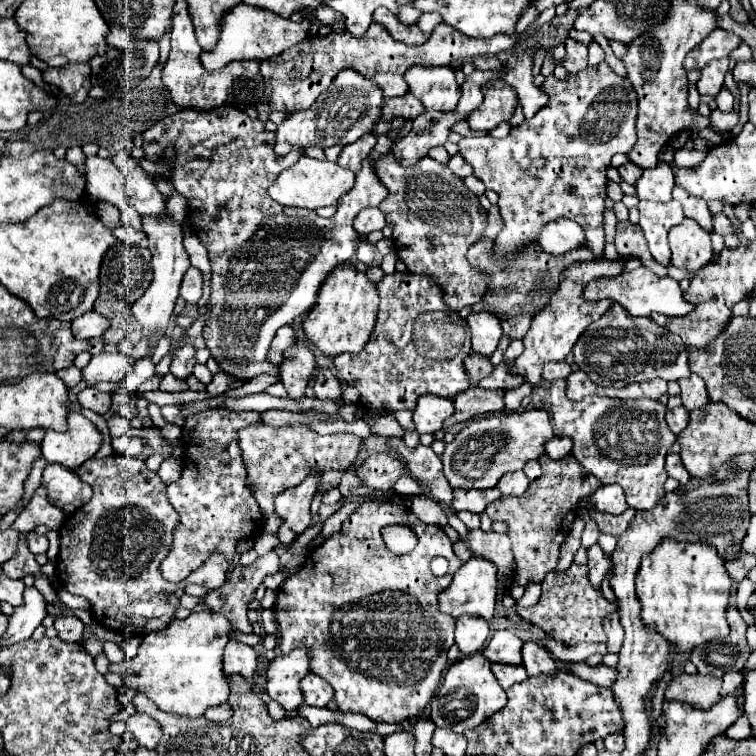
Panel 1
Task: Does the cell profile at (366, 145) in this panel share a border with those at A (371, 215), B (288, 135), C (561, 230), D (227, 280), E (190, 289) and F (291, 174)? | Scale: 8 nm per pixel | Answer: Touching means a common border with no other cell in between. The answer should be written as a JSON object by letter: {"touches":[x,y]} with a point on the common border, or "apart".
{"A":"apart","B":{"touches":[358,138]},"C":"apart","D":{"touches":[360,164]},"E":"apart","F":{"touches":[345,168]}}

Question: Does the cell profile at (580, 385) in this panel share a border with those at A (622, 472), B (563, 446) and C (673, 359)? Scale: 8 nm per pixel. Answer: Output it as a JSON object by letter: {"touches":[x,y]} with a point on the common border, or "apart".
{"A":{"touches":[583,397]},"B":"apart","C":{"touches":[591,379]}}

